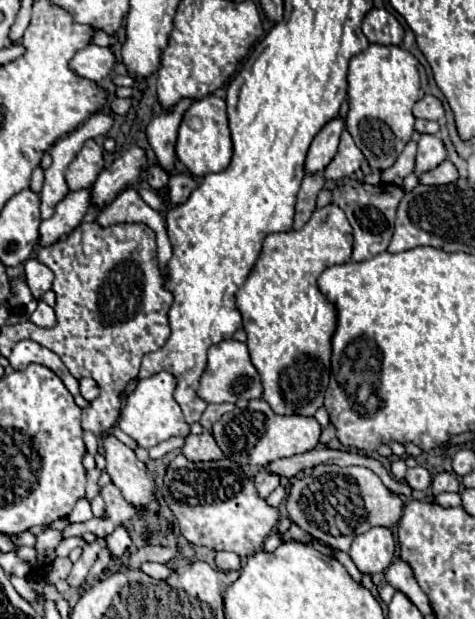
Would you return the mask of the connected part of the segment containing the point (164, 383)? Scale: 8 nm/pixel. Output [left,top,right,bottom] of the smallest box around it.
[118,372,190,448]

